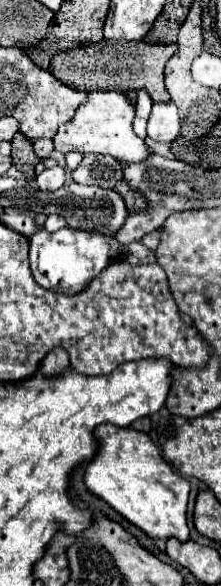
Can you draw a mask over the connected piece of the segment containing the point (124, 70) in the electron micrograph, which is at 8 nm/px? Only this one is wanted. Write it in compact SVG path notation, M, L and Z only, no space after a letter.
M101 40L93 46L77 48L77 52L57 52L57 56L53 56L53 64L49 64L49 72L73 90L145 90L153 102L169 102L171 96L163 82L163 68L175 50L177 44Z

